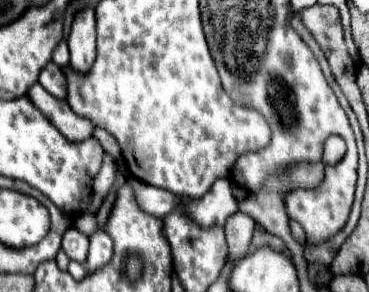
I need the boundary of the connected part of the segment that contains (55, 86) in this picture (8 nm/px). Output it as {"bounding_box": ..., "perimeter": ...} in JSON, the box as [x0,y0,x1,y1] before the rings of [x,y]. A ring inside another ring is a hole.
{"bounding_box":[40,62,68,100],"perimeter":[[[48,62],[44,68],[42,68],[42,74],[40,74],[40,80],[42,88],[52,94],[54,98],[58,100],[66,100],[66,92],[68,92],[68,84],[64,80],[64,72],[60,66],[56,66],[54,62]]]}

